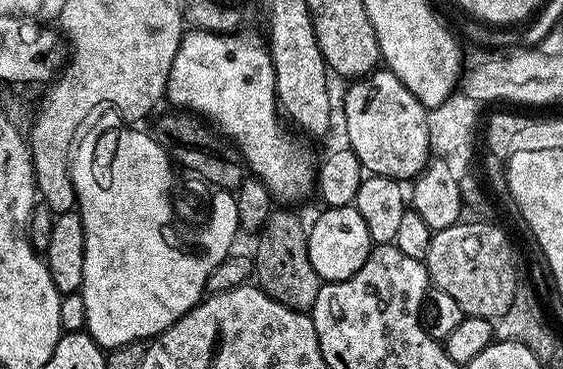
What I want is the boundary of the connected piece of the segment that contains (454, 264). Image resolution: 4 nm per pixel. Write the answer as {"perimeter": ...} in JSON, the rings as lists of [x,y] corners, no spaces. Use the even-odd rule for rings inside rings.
{"perimeter":[[[458,222],[433,233],[424,258],[425,268],[429,271],[432,287],[447,290],[466,316],[495,322],[507,314],[507,306],[511,306],[519,283],[513,244],[497,222],[465,223]]]}

